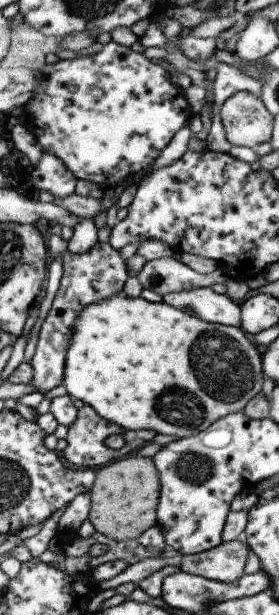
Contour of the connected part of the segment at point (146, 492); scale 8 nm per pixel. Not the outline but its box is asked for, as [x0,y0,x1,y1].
[90,454,163,541]

